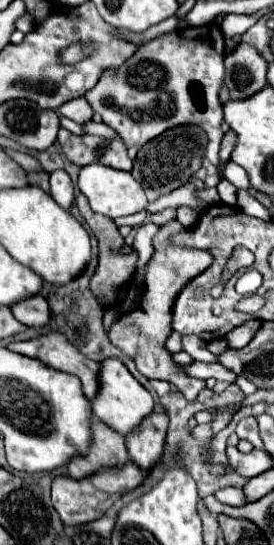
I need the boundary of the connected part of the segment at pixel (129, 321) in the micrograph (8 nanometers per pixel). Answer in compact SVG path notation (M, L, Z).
M174 219L166 225L162 225L160 231L154 235L152 243L154 243L156 251L146 267L146 279L142 283L140 303L132 313L116 317L116 321L108 329L108 337L110 337L112 345L122 349L126 355L130 355L136 361L136 367L142 375L146 375L148 379L162 379L162 381L176 385L180 393L186 397L186 401L194 403L198 393L206 387L205 381L196 379L196 377L188 377L182 371L182 367L172 359L170 351L166 349L166 339L174 331L172 329L172 305L174 305L176 297L180 295L180 289L184 289L184 285L188 285L188 281L192 281L192 277L200 275L212 263L212 255L208 255L208 251L186 249L186 247L176 247L176 245L168 243L170 235L180 233L184 229L186 227L182 227Z

